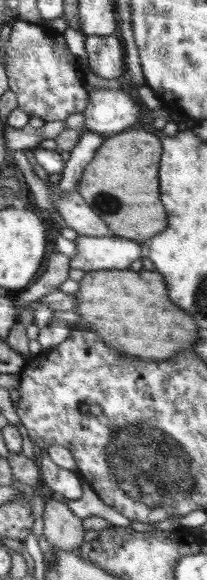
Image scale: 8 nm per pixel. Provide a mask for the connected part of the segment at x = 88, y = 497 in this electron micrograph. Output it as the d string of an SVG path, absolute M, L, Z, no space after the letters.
M81 482L82 496L78 500L68 500L61 497L58 492L48 492L48 498L51 500L63 500L69 509L79 516L79 518L89 518L93 516L104 518L114 526L123 527L131 524L129 518L122 516L119 512L113 511L113 508L107 507L93 492L93 489L87 482Z

